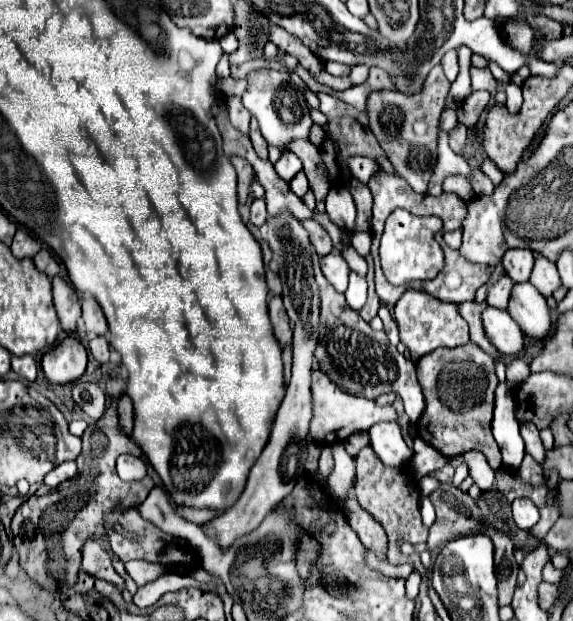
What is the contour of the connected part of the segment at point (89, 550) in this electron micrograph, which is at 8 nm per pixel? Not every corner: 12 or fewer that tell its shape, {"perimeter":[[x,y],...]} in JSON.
{"perimeter":[[94,538],[82,548],[82,570],[124,588],[110,556]]}

